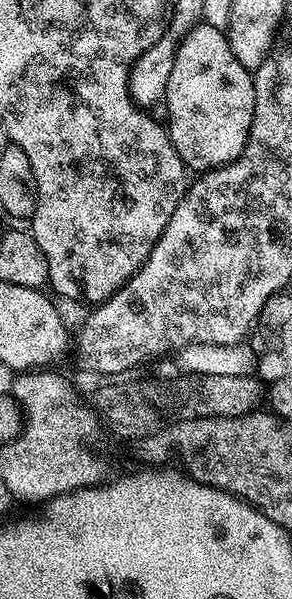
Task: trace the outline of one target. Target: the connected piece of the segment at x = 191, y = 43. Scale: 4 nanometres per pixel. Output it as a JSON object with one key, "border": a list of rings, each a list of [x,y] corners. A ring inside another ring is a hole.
{"border":[[[206,20],[191,25],[177,43],[175,63],[168,76],[165,106],[170,113],[170,143],[176,148],[183,166],[191,171],[205,172],[217,166],[227,166],[244,152],[246,141],[250,139],[250,125],[254,115],[254,76],[244,68],[244,64],[240,64],[240,60],[236,60],[236,56],[232,56],[229,37],[223,31],[221,34],[216,27],[209,26]]]}

